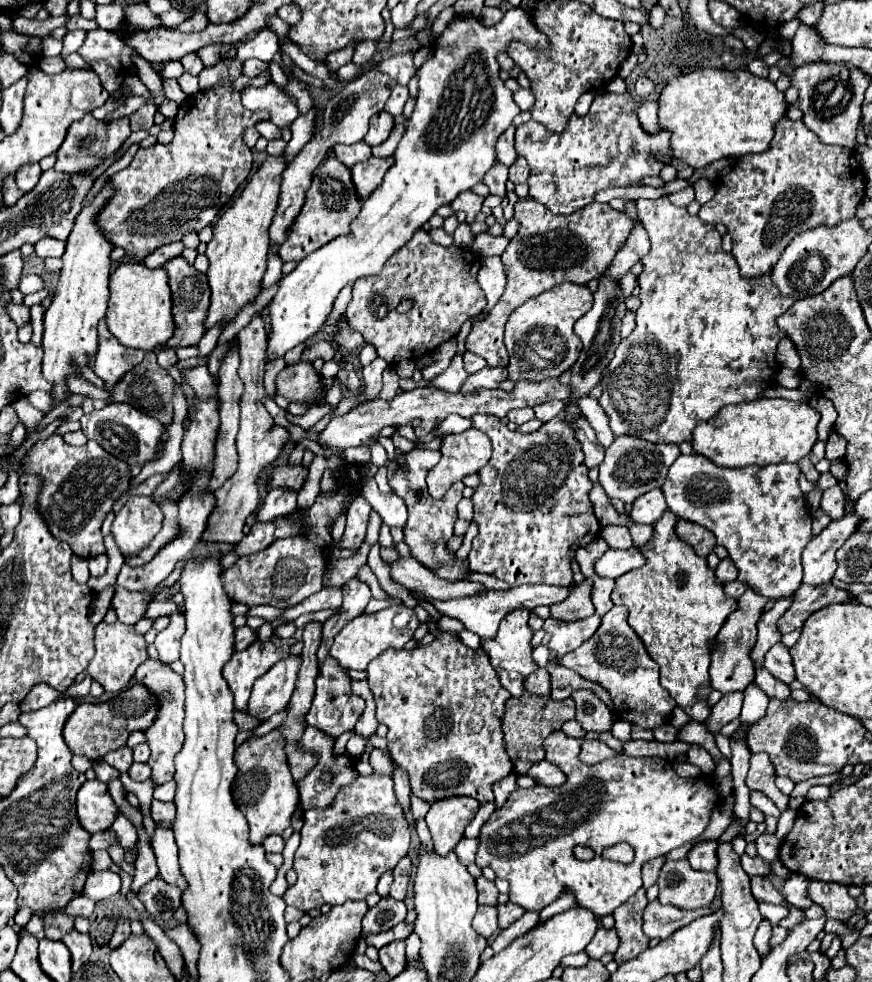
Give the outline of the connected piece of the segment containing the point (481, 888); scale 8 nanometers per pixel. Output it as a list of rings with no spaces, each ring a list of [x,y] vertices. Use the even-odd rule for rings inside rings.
[[[480,876],[476,880],[478,884],[478,904],[490,904],[490,906],[496,906],[496,898],[498,898],[498,888],[494,882],[486,880],[484,876]]]

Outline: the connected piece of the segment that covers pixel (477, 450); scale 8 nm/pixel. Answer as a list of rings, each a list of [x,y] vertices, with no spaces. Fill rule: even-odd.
[[[476,428],[444,436],[442,440],[442,460],[426,476],[428,492],[434,500],[440,500],[446,490],[454,482],[462,480],[466,474],[478,472],[490,460],[492,454],[490,438]]]

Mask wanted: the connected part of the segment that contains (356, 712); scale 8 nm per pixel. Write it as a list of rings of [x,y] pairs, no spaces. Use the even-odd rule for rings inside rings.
[[[318,648],[318,678],[316,678],[316,694],[312,700],[312,706],[306,714],[308,726],[322,728],[326,736],[340,736],[342,732],[350,732],[354,724],[358,722],[360,714],[364,712],[364,700],[350,690],[350,676],[346,670],[342,670],[336,660],[328,656],[328,650]]]

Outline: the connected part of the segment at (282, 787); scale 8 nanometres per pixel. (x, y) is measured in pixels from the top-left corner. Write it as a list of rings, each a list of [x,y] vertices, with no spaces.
[[[272,730],[262,738],[248,738],[236,748],[234,760],[238,772],[232,784],[232,798],[250,824],[250,844],[262,844],[266,836],[282,834],[290,826],[290,818],[300,798],[288,770],[282,734]]]

